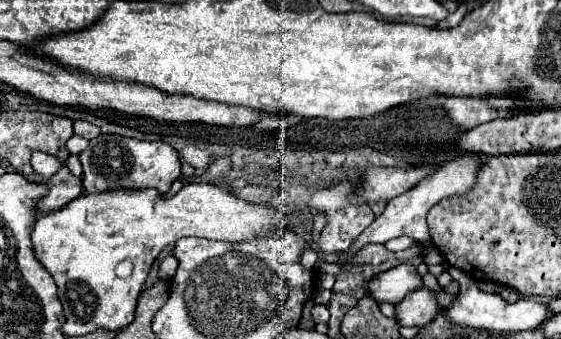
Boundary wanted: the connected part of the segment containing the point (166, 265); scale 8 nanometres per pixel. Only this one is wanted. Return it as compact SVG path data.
M167 255L159 265L159 277L163 281L169 281L175 275L175 269L177 269L177 259L173 255Z

